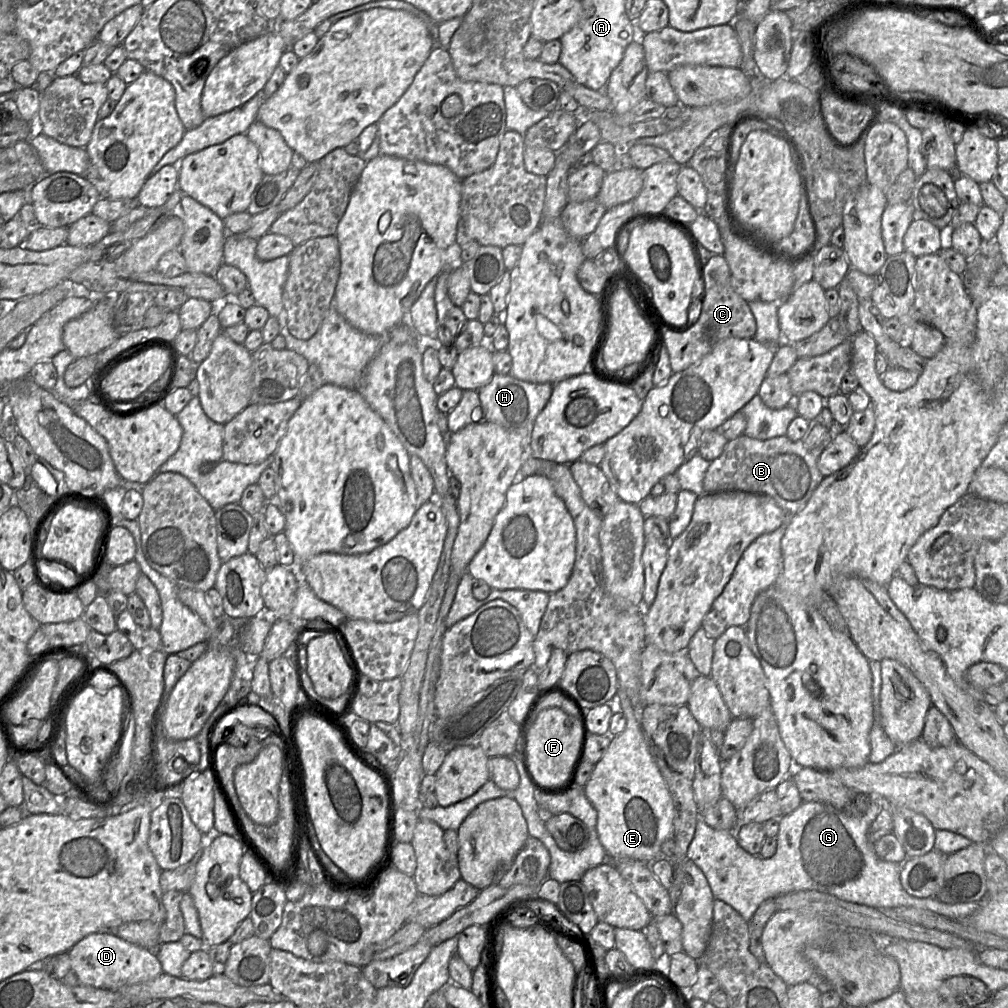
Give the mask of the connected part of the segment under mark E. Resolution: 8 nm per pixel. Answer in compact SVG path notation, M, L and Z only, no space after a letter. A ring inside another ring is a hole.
M616 694L616 708L625 715L626 727L620 734L612 736L607 751L595 764L594 770L583 789L586 797L597 811L598 837L609 857L612 860L639 860L652 863L662 857L662 844L673 836L675 817L673 799L650 752L648 738L634 716L633 707L626 695Z

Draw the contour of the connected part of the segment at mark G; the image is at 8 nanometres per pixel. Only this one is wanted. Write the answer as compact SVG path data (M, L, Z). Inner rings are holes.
M871 796L872 802L865 814L859 817L849 816L832 805L823 802L802 802L793 812L781 816L777 838L777 850L770 858L762 858L745 851L737 842L733 831L712 828L699 818L692 842L687 851L691 859L704 873L712 890L714 899L724 901L750 922L757 908L766 899L802 890L816 890L831 894L839 899L867 905L873 908L893 908L899 906L929 909L941 905L964 905L964 903L946 904L935 897L914 897L908 894L900 882L902 864L884 861L879 858L873 844L868 841L868 831L883 808L887 806L881 797Z

